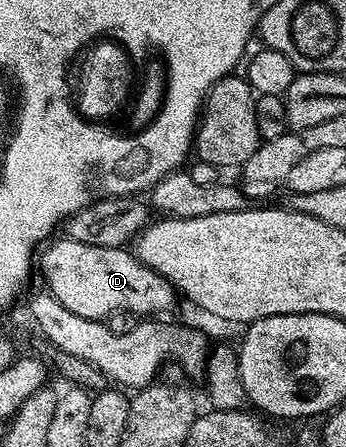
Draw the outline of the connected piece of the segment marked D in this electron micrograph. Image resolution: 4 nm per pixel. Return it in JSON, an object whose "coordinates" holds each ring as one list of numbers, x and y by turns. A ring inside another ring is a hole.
{"coordinates":[[60,236,49,241,43,250,38,258,38,270,44,273,47,293,53,294,58,304,74,312,74,316,97,320,107,320,112,314,121,312,137,316,160,316,178,299,176,287,171,286,161,274,142,264,131,249,91,246]]}

